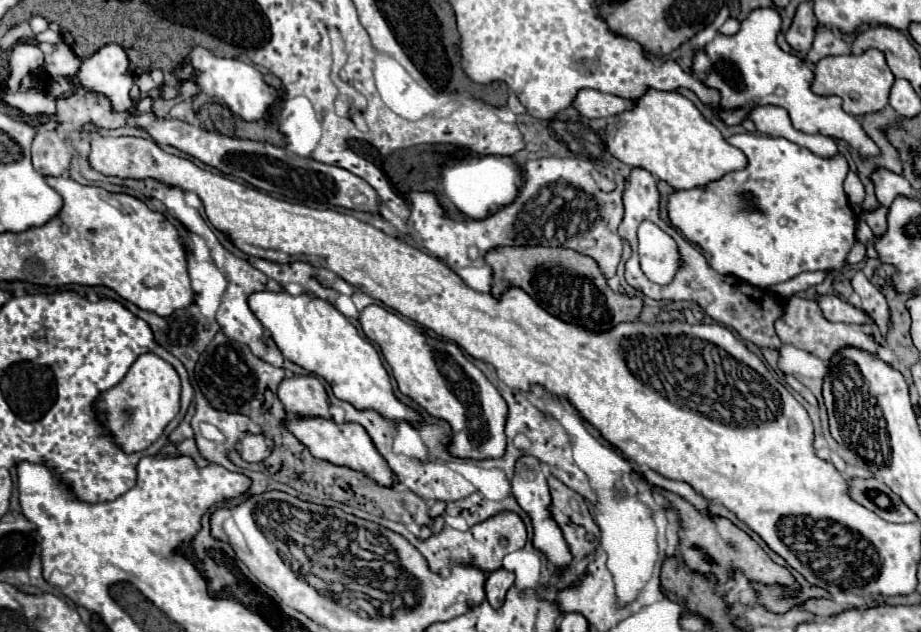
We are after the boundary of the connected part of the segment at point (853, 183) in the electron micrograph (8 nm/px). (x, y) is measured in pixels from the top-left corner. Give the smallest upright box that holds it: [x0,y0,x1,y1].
[845,173,865,205]

